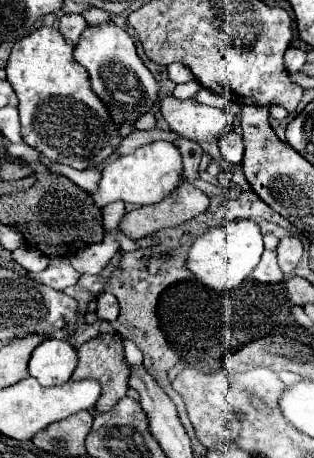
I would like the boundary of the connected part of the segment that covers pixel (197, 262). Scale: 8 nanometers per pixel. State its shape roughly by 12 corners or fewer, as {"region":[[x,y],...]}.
{"region":[[238,219],[198,237],[186,269],[232,291],[254,271],[258,225]]}

